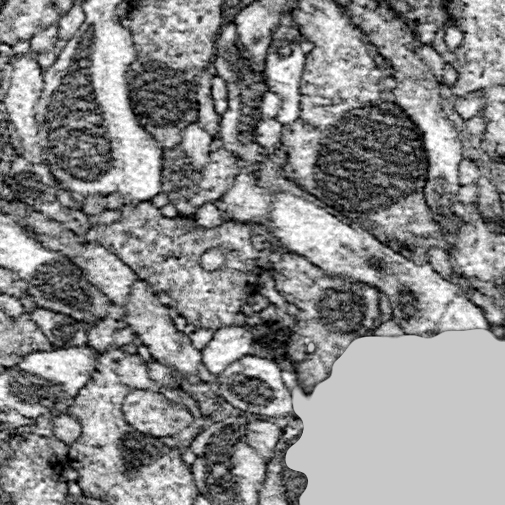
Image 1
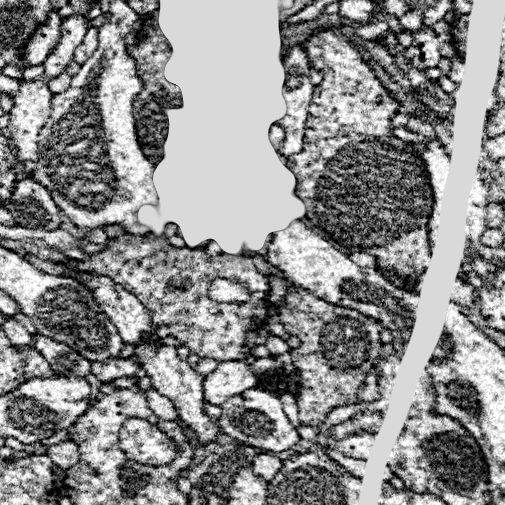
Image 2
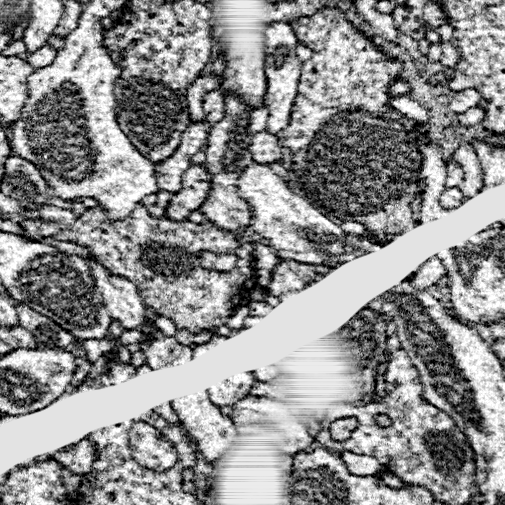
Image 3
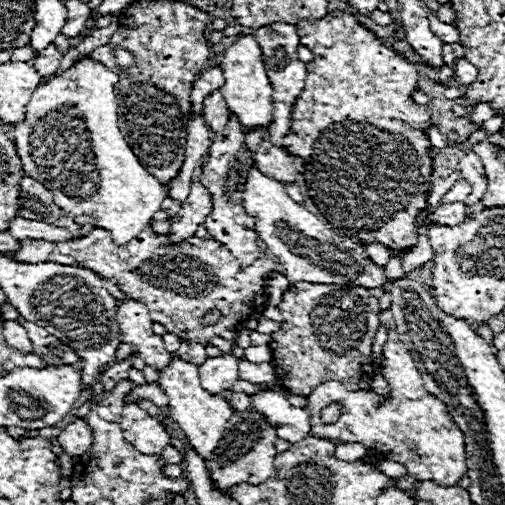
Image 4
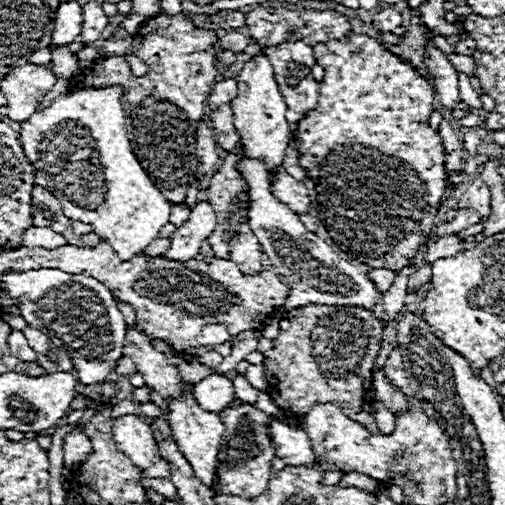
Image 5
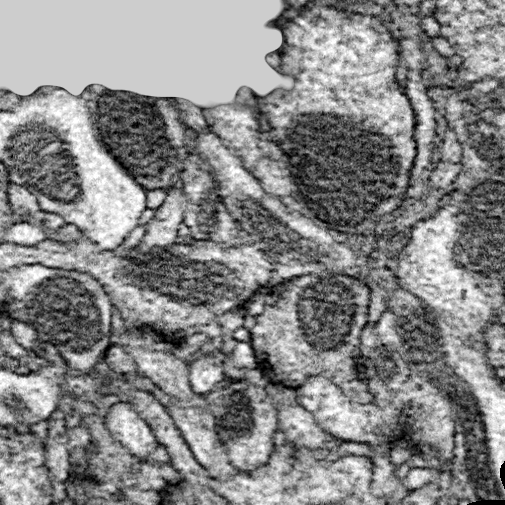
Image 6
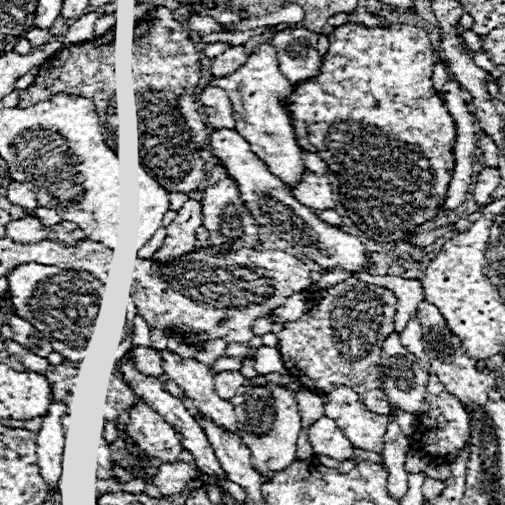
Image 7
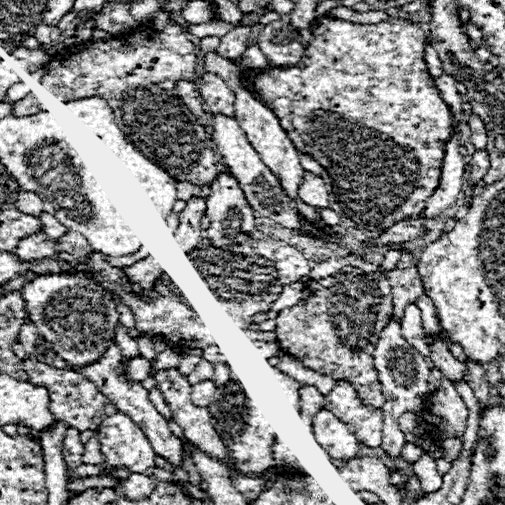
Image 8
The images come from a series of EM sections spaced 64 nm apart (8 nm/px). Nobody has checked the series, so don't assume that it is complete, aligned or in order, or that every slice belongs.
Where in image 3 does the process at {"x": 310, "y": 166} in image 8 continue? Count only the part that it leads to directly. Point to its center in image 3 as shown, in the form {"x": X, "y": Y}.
{"x": 283, "y": 70}

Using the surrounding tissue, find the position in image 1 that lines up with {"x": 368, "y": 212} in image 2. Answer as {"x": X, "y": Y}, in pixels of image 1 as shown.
{"x": 366, "y": 178}

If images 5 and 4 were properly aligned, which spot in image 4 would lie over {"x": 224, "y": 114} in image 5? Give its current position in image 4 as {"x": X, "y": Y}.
{"x": 212, "y": 98}

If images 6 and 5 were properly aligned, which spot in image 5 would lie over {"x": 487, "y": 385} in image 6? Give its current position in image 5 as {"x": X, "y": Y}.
{"x": 494, "y": 429}

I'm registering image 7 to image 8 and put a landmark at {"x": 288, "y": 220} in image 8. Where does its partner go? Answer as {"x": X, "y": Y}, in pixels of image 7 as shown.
{"x": 294, "y": 230}

